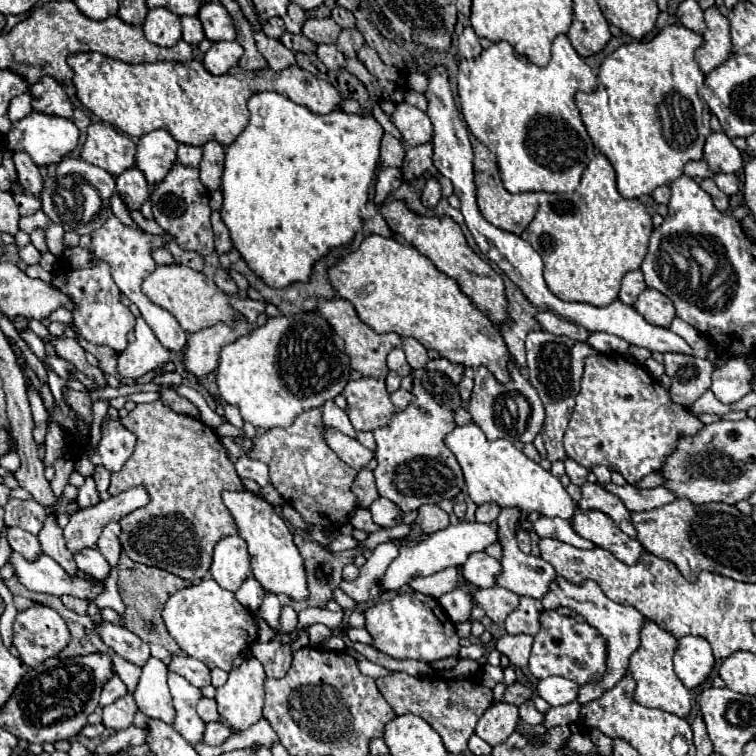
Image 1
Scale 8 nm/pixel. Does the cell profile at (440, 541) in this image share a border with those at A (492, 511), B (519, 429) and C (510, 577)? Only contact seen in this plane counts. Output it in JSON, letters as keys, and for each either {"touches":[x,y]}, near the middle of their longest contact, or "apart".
{"A":{"touches":[484,524]},"B":"apart","C":{"touches":[496,531]}}

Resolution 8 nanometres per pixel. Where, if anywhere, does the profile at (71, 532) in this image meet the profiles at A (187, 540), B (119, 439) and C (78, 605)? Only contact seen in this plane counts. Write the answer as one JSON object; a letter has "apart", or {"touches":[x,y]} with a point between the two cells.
{"A":{"touches":[138,507]},"B":"apart","C":"apart"}

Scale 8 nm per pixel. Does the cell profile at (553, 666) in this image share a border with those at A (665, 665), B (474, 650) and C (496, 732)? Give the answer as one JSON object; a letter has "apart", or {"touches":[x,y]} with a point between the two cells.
{"A":"apart","B":"apart","C":"apart"}

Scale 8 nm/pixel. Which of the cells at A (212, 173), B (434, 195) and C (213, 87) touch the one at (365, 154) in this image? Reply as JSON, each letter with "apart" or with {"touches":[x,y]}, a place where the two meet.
{"A":{"touches":[223,167]},"B":"apart","C":{"touches":[285,97]}}

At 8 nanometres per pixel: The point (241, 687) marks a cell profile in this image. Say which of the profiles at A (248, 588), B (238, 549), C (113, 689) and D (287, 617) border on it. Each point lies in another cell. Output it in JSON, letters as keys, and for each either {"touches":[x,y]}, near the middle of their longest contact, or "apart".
{"A":"apart","B":"apart","C":"apart","D":"apart"}

